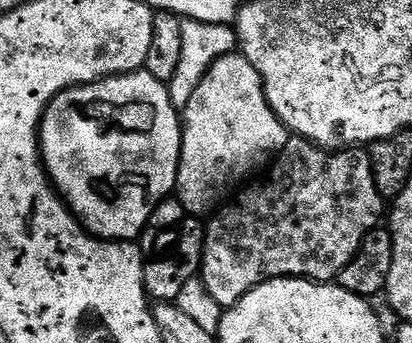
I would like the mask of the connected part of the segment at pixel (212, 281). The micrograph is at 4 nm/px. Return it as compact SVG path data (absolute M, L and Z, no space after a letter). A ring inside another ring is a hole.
M293 135L290 136L289 142L283 147L283 151L277 154L272 164L268 166L264 176L265 175L266 177L263 178L258 185L250 184L248 187L245 187L250 187L250 189L242 188L240 192L236 194L236 197L238 196L237 201L231 202L230 205L228 205L228 203L222 204L220 208L208 218L205 226L205 250L201 256L199 278L205 284L206 290L210 293L210 297L215 299L222 307L235 304L239 299L243 299L243 295L247 295L255 287L263 284L264 281L273 281L277 277L303 277L310 281L319 281L322 283L332 282L343 271L343 267L347 267L347 263L351 263L351 259L359 251L359 247L363 243L365 236L368 235L372 229L378 228L380 222L377 220L381 217L383 199L375 187L375 175L371 171L371 159L364 148L346 147L344 149L330 151L313 144L312 141L306 141L303 137Z

